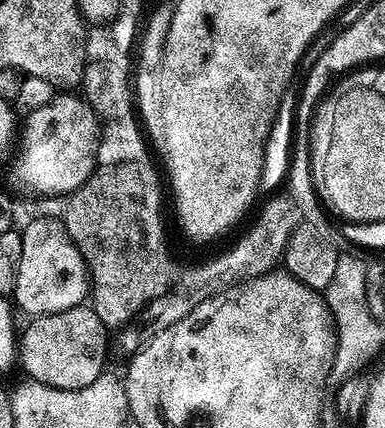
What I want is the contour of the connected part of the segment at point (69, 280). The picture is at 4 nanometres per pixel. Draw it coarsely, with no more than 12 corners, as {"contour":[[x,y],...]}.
{"contour":[[58,219],[22,231],[18,303],[83,306],[90,272]]}

